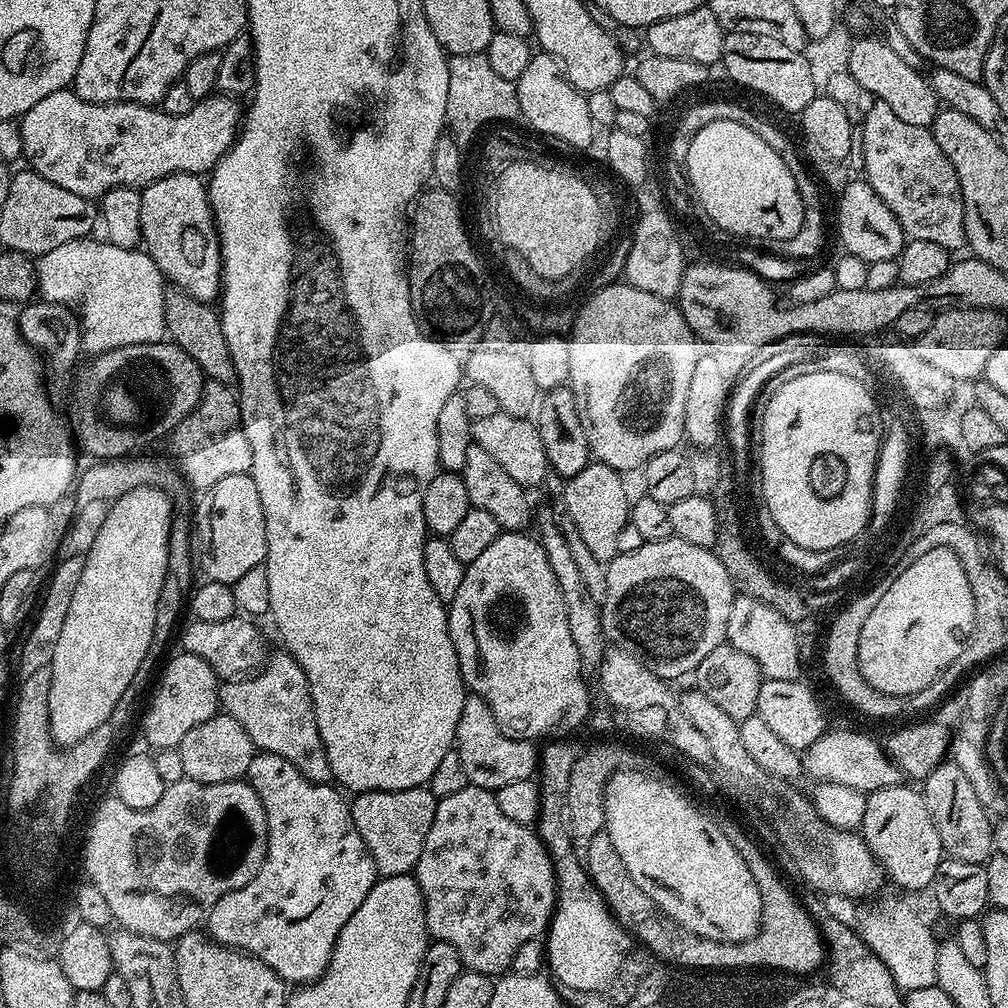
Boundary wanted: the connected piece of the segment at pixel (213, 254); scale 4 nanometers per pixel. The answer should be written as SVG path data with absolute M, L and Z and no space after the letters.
M175 172L144 185L142 202L143 247L171 287L180 288L198 302L212 304L222 291L220 236L208 201L205 181L194 172Z

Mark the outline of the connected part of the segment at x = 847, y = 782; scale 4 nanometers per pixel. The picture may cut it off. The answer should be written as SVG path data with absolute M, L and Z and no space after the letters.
M840 728L837 732L832 732L832 730L825 731L824 735L818 738L818 742L814 742L809 748L803 749L802 759L805 773L809 777L812 775L813 781L839 782L842 786L850 786L853 790L858 790L865 794L874 790L882 790L886 786L894 786L901 783L902 780L900 767L888 755L885 745L881 741L879 744L874 737L867 736L864 732L851 732L848 728Z

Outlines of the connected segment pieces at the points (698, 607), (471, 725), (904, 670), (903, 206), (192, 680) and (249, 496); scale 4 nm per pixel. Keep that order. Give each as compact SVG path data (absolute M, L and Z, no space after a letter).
M675 538L649 540L642 546L638 546L638 550L617 554L613 560L607 561L606 568L608 568L608 573L604 576L604 600L602 596L600 625L604 631L607 643L626 650L626 654L634 654L634 658L638 658L638 662L642 662L647 668L654 670L654 674L658 674L666 682L673 682L672 680L686 675L687 672L688 675L695 673L698 662L702 662L702 658L706 658L706 654L710 654L710 650L714 650L720 644L725 643L726 622L730 622L730 606L732 605L734 589L730 574L726 574L726 566L722 566L722 562L713 549L694 546L690 542Z
M465 695L454 751L462 758L462 766L466 766L466 778L471 787L495 790L509 782L533 779L538 768L538 752L532 748L535 747L529 741L515 740L500 729L490 706L481 696Z
M946 546L938 547L934 552L922 554L922 558L918 562L912 563L912 568L907 568L904 571L904 576L896 579L896 584L890 585L890 590L882 596L880 600L880 608L872 611L872 617L866 618L866 627L864 628L864 640L858 642L858 663L864 664L864 671L867 680L872 680L872 685L875 688L883 688L885 695L902 696L907 698L915 697L918 690L922 690L926 686L930 686L930 682L934 682L938 678L938 674L942 674L942 670L946 670L946 666L950 666L950 662L954 662L954 658L958 658L963 648L967 644L967 639L970 638L970 626L972 623L972 611L974 608L974 598L972 597L972 587L968 581L968 574L965 568L965 561L952 548Z
M873 103L870 114L858 132L858 156L864 159L863 179L890 206L890 214L898 218L905 237L922 242L938 242L938 246L955 250L966 244L964 199L958 186L958 174L950 166L950 158L942 154L942 146L929 129L902 122L890 106Z
M181 651L180 656L176 656L164 668L164 673L160 676L160 685L156 688L156 693L152 696L152 701L148 704L148 713L144 716L144 736L153 744L153 749L179 748L182 738L194 730L194 726L202 726L211 716L217 715L220 708L220 686L221 681L216 675L216 671L202 658L194 654Z
M230 474L203 493L204 496L194 508L194 540L198 545L198 568L207 579L223 584L233 584L254 566L264 564L268 559L266 542L266 514L262 510L262 498L258 498L258 486L254 486L251 474Z

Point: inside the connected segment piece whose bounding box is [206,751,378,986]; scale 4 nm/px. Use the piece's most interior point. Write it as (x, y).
(317, 869)

